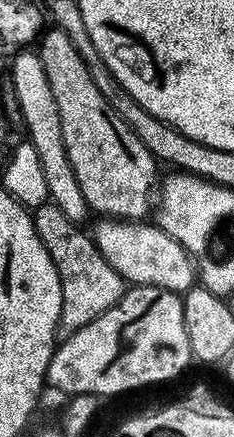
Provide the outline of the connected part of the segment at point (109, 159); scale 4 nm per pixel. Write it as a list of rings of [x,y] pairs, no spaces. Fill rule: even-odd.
[[[55,27],[49,30],[39,38],[38,52],[58,103],[62,141],[66,143],[70,165],[89,210],[108,219],[144,221],[147,213],[149,216],[154,209],[158,162],[142,139],[138,139],[138,135],[134,135],[132,128],[120,118],[118,111],[102,99],[102,91],[98,91],[94,79],[90,79],[90,71],[86,71],[86,63],[82,55],[78,55],[70,35]]]

